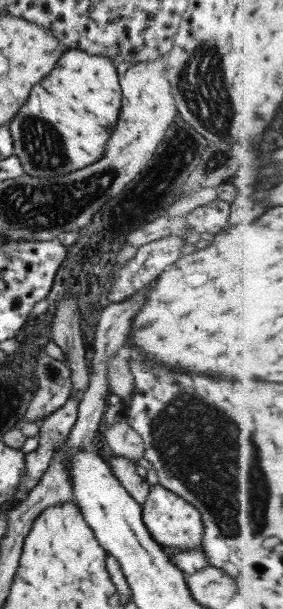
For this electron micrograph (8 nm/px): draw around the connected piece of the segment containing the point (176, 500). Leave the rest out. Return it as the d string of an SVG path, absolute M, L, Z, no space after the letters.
M150 485L145 501L140 506L140 516L147 531L161 547L179 548L180 552L201 547L203 526L200 513L182 497L176 496L162 485Z

